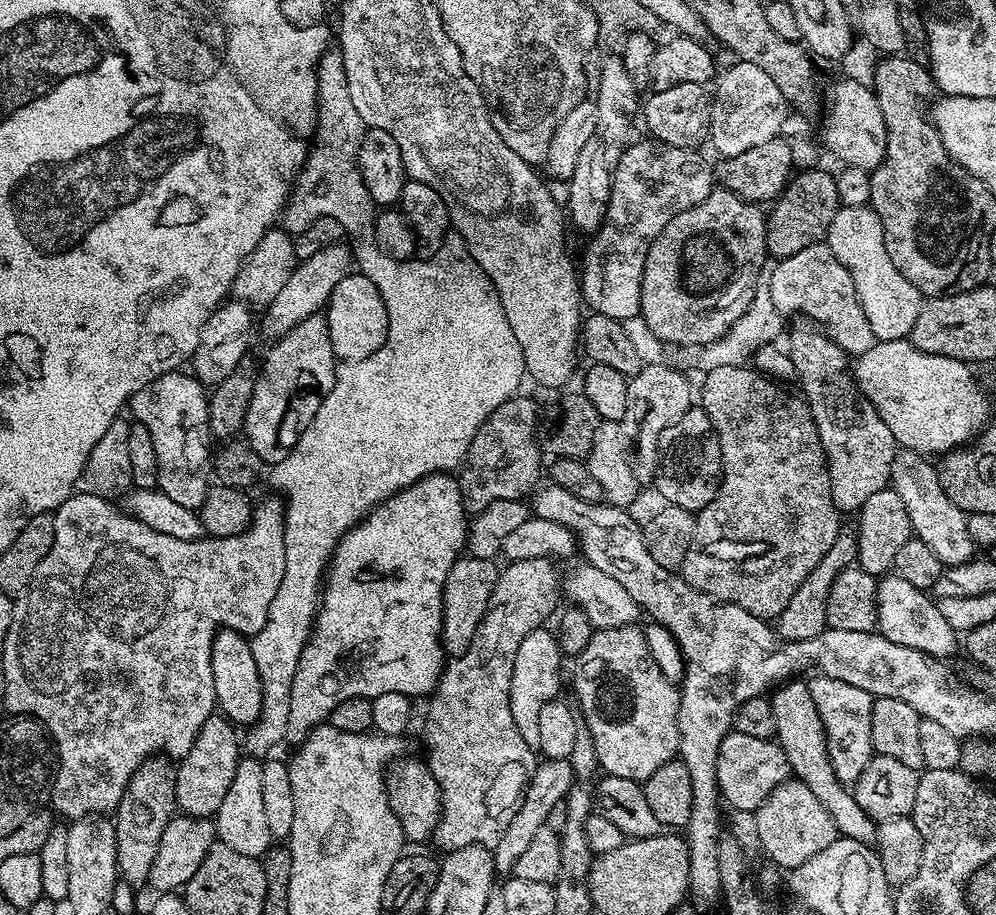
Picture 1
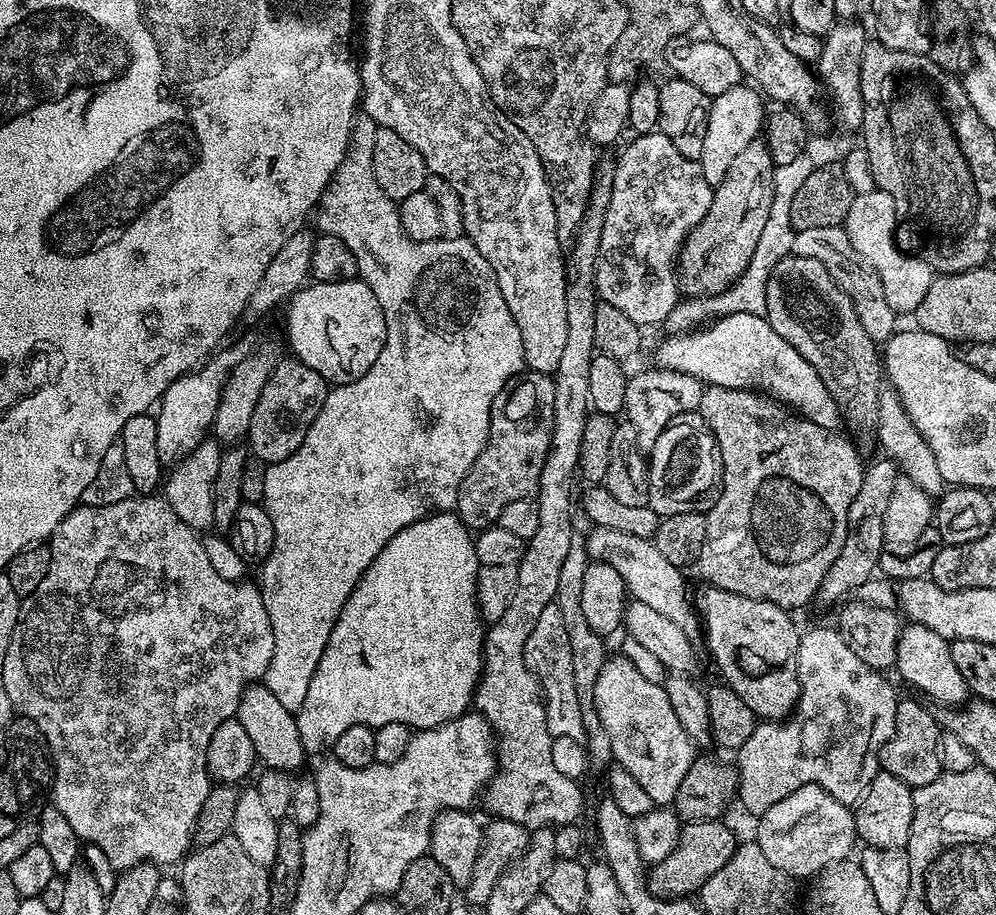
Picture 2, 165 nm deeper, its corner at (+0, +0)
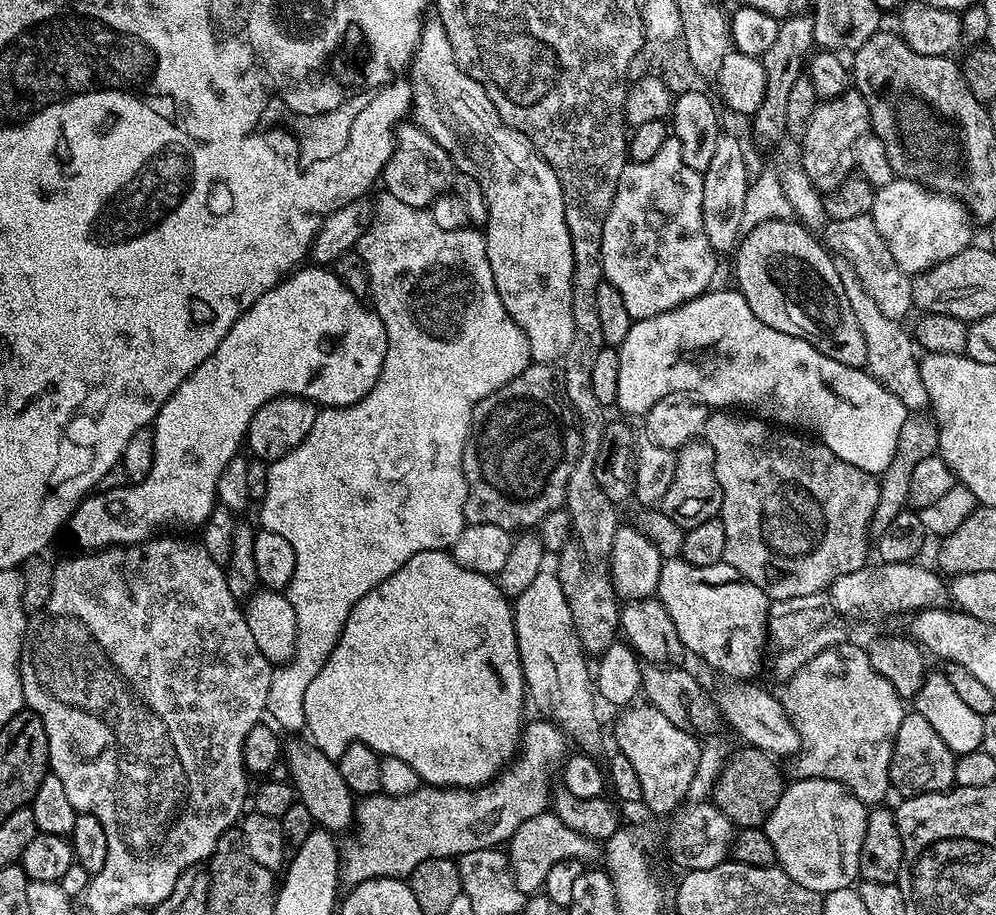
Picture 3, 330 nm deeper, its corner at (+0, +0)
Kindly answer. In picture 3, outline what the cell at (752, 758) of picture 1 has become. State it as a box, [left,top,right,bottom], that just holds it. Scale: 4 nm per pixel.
[779,642,906,806]

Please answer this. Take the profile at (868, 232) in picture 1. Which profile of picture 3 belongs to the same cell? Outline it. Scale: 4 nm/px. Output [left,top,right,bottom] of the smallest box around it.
[871,179,974,274]

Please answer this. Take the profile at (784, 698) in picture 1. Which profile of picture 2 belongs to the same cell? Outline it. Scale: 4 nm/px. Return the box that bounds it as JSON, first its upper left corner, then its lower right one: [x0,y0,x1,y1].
[694,586,802,722]

